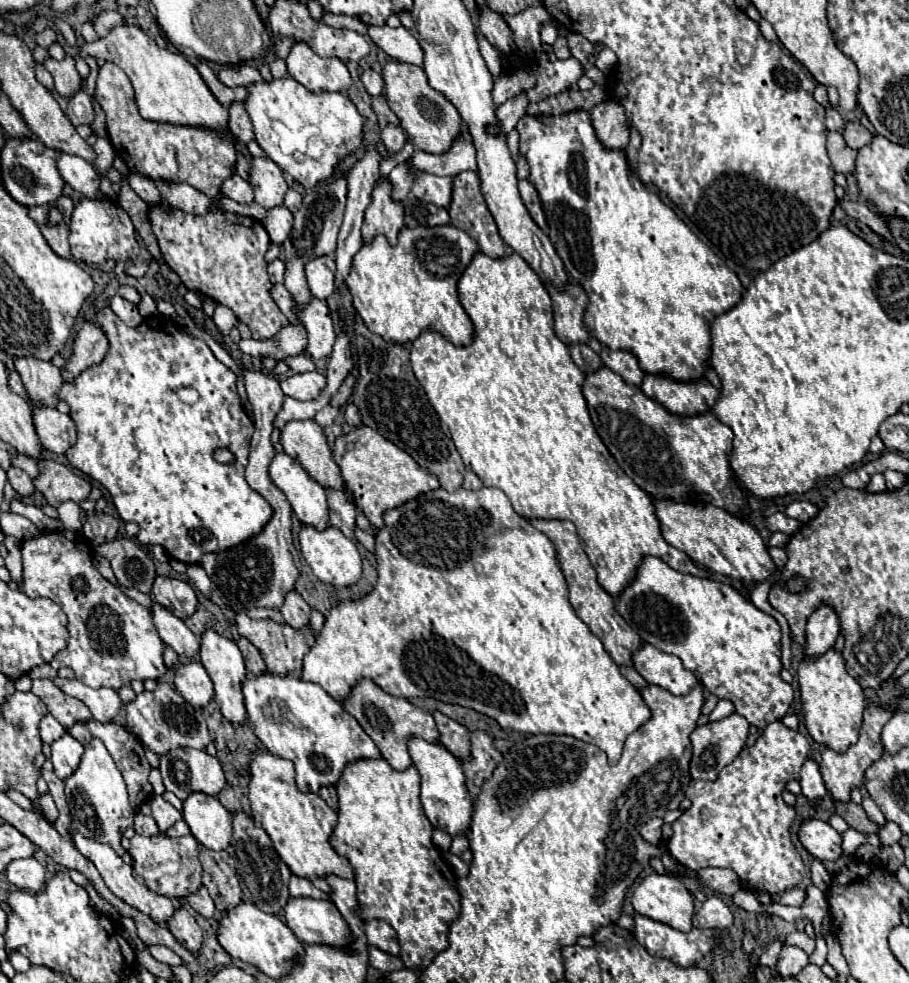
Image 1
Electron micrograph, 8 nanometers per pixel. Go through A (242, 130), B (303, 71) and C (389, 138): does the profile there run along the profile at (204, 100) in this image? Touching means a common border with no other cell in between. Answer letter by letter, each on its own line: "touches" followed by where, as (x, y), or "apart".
A: touches (228, 120)
B: apart
C: apart

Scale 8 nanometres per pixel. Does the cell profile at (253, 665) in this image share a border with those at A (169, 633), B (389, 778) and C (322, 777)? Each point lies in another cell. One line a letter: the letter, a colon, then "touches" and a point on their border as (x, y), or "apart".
A: apart
B: apart
C: touches (257, 675)

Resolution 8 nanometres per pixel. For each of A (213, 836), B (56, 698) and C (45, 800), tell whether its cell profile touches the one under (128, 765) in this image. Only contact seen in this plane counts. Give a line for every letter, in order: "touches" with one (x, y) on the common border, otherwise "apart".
A: apart
B: touches (78, 720)
C: apart

